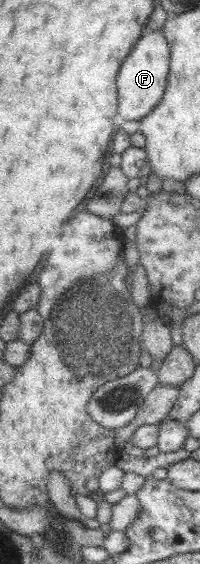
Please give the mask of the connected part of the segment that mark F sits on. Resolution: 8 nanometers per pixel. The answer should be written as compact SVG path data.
M145 25L127 57L121 62L116 75L118 113L125 121L139 121L159 103L165 91L170 62L169 44L161 31Z

